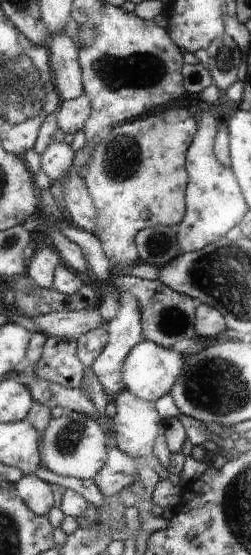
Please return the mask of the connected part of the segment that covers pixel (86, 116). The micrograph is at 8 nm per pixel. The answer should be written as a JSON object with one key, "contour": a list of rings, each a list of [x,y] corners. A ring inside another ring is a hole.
{"contour":[[[83,93],[79,98],[65,99],[57,112],[58,128],[65,134],[75,134],[84,128],[92,116],[92,101]]]}

